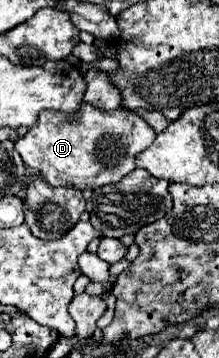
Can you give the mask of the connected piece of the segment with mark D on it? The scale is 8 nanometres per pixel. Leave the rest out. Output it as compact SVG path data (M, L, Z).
M84 102L76 116L40 112L38 126L30 128L24 138L16 140L16 150L24 164L40 172L48 184L86 190L116 184L122 176L130 174L136 168L136 154L146 150L154 138L154 128L150 128L138 114L130 110L106 112Z

